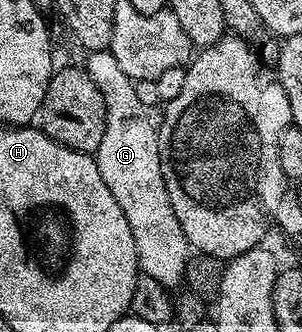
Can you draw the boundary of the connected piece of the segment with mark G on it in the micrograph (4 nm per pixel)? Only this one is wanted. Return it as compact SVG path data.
M109 49L89 52L85 58L85 70L104 96L106 108L104 135L94 153L97 169L128 220L136 245L139 271L167 288L179 287L185 279L190 247L164 185L157 127L146 116L147 109L136 95L135 81L124 74Z

